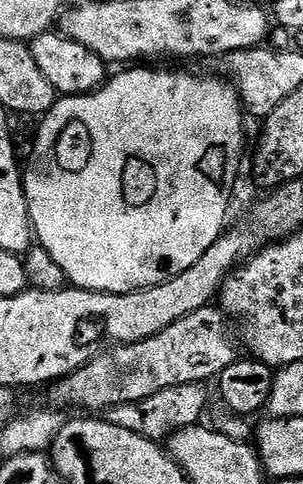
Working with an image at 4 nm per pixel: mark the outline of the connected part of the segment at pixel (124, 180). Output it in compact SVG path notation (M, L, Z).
M133 65L128 69L118 70L121 72L114 79L113 76L106 78L105 82L96 91L89 91L86 95L66 95L58 98L57 102L53 104L52 109L40 120L41 128L37 131L37 140L33 143L33 152L29 155L29 164L26 162L23 167L25 196L29 206L29 216L33 222L33 234L36 242L51 255L54 263L63 269L66 280L72 286L81 288L82 291L131 293L132 291L142 291L155 285L163 285L163 281L167 281L171 277L179 277L179 273L183 273L183 269L191 269L191 265L195 265L199 261L199 257L203 257L203 253L207 253L207 249L211 249L211 245L215 245L215 241L227 227L225 218L229 215L229 198L232 197L233 186L237 183L237 170L241 167L241 150L245 147L245 122L247 122L247 119L243 114L241 100L238 99L236 91L229 86L224 78L216 77L217 79L212 79L209 75L192 75L189 71L151 71L147 67L150 66Z

